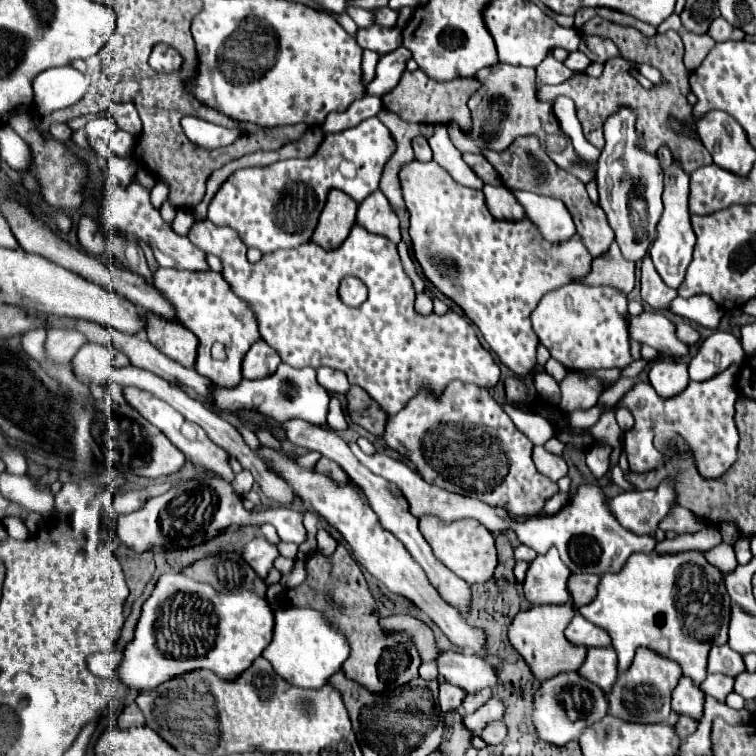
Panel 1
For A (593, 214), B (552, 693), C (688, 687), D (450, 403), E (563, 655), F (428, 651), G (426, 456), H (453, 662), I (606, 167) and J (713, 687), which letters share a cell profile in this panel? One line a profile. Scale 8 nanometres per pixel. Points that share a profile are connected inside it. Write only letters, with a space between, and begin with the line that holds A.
A
B
C
D G
E
F
H
I
J

